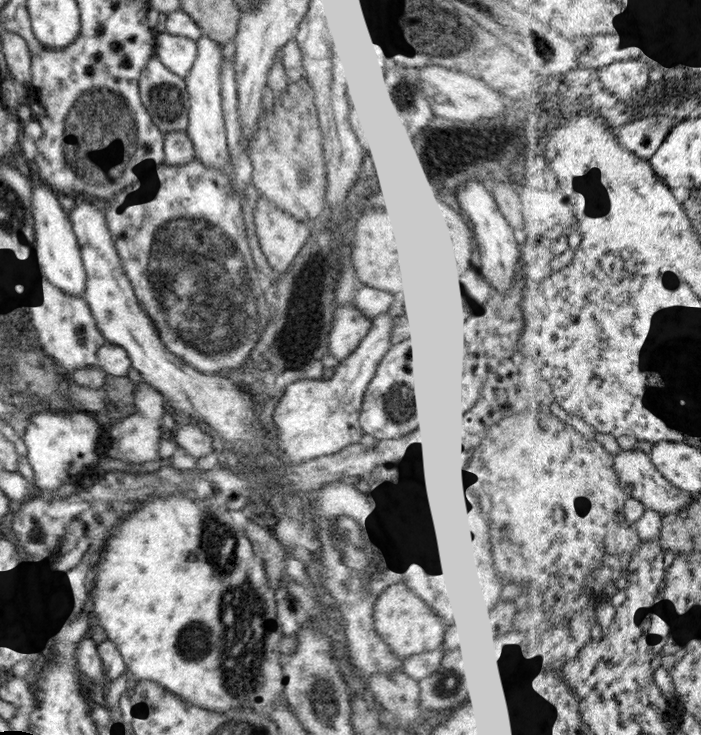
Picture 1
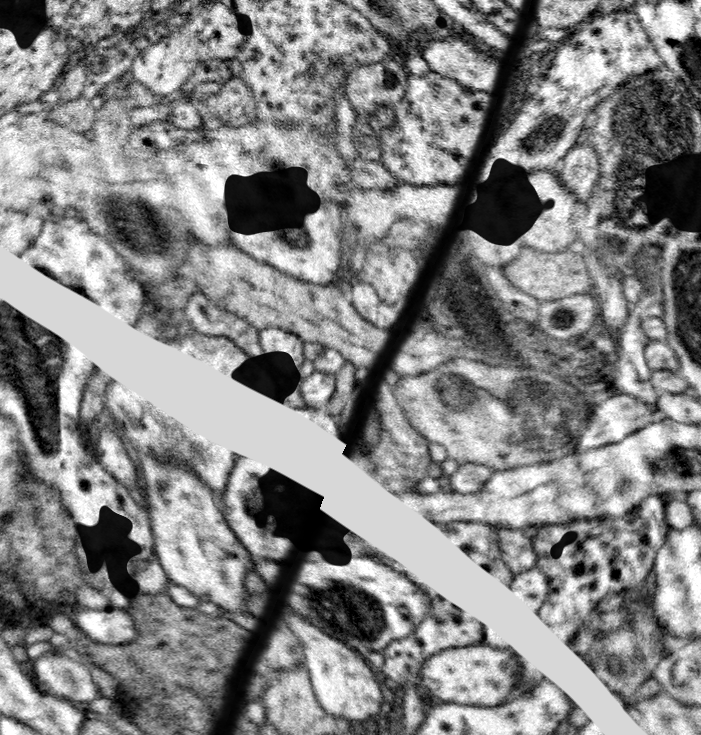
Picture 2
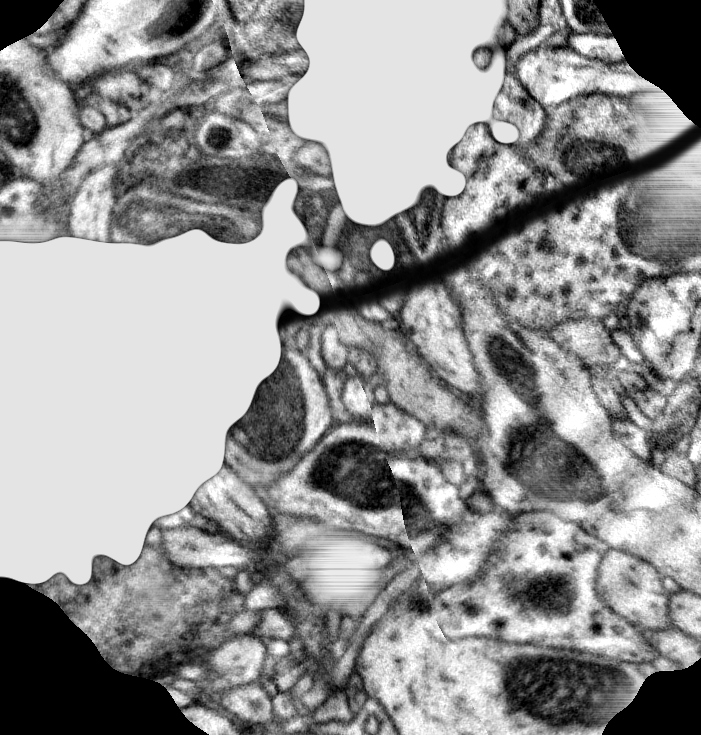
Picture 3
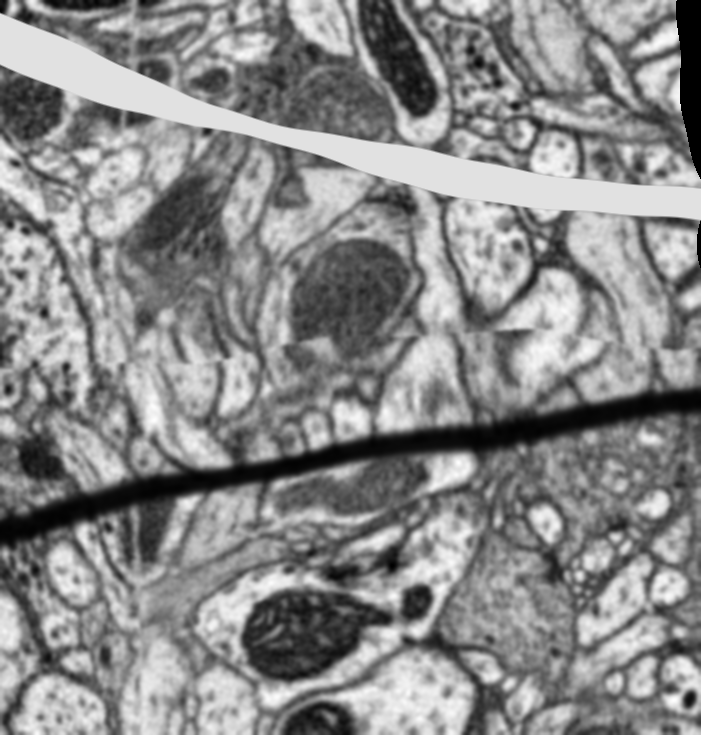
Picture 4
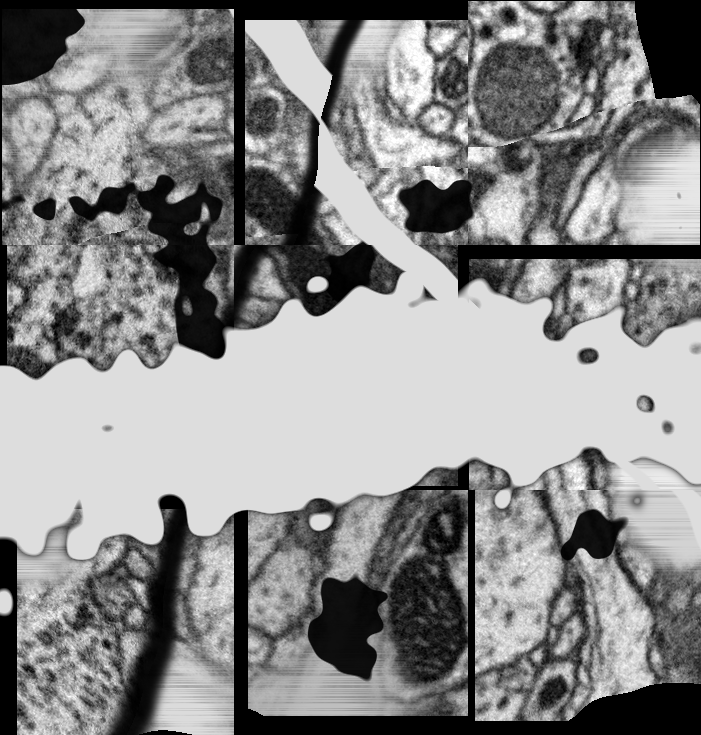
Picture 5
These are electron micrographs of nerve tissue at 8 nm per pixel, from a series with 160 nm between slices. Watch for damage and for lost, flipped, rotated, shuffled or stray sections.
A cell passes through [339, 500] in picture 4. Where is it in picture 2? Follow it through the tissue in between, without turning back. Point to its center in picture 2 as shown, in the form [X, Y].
[202, 555]

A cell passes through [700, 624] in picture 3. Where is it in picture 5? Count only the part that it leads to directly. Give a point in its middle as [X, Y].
[289, 650]

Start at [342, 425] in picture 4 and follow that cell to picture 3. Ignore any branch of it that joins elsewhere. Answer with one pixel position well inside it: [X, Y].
[334, 348]

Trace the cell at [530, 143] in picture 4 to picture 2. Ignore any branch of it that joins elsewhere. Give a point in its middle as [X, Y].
[528, 593]

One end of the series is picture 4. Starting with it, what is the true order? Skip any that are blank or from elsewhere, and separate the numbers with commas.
4, 2, 3, 5, 1

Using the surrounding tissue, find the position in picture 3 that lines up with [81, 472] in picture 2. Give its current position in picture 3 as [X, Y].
[384, 587]

